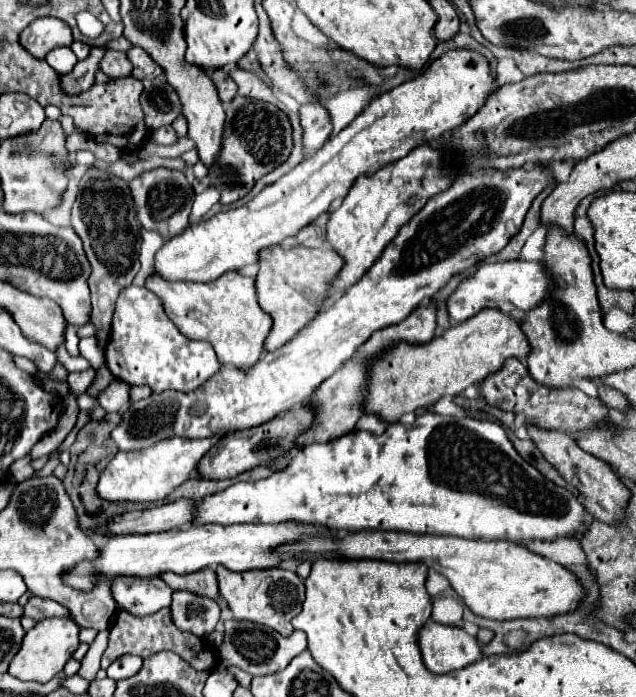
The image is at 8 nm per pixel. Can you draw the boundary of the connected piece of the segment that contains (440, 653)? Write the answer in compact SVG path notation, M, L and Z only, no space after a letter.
M433 620L419 632L419 648L427 670L433 674L461 670L481 658L481 648L475 636L469 636L463 628L437 624Z

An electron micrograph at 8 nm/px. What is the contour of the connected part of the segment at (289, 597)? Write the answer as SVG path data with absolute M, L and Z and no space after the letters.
M217 568L219 580L219 594L227 600L233 616L237 620L249 620L263 626L277 630L279 634L291 634L291 618L301 612L303 604L303 580L289 570L283 568L267 568L267 570L245 570L245 572L231 572L225 568Z

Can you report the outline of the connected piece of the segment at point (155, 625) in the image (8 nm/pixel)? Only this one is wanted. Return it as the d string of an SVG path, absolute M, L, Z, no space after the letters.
M163 608L161 612L155 612L153 616L145 616L145 618L129 616L129 612L119 612L115 622L113 622L113 626L111 626L109 646L107 646L107 650L103 652L103 658L101 658L101 670L107 670L109 664L115 658L123 656L123 654L137 654L141 658L147 658L147 656L153 656L153 654L157 654L161 650L171 650L171 652L179 654L197 672L209 672L217 664L213 644L207 638L201 638L201 636L195 636L191 632L179 630L171 620L171 610Z

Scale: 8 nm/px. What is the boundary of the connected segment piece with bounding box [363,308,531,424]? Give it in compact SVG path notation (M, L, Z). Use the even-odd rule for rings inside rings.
M485 308L477 316L451 326L431 342L399 342L371 360L363 412L379 416L385 424L399 422L403 414L427 408L445 394L457 396L467 386L499 372L507 358L525 360L529 352L531 344L521 328L521 320L515 320L499 308Z

